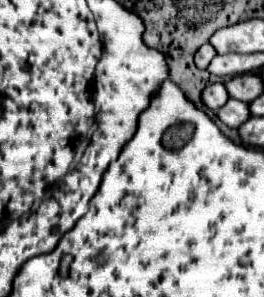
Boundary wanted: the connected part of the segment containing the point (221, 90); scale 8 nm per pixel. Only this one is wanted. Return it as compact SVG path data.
M211 84L203 90L203 102L207 104L207 108L217 110L221 108L221 104L225 104L229 100L229 92L225 92L225 84Z

